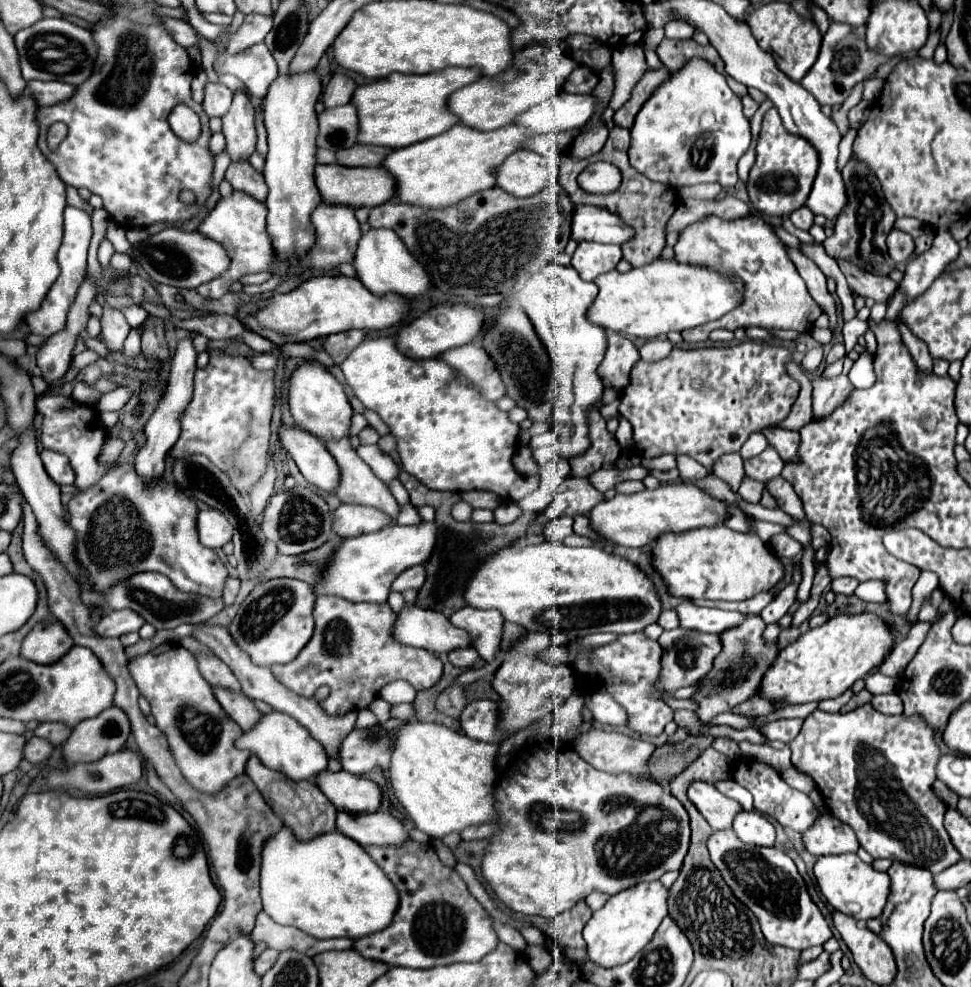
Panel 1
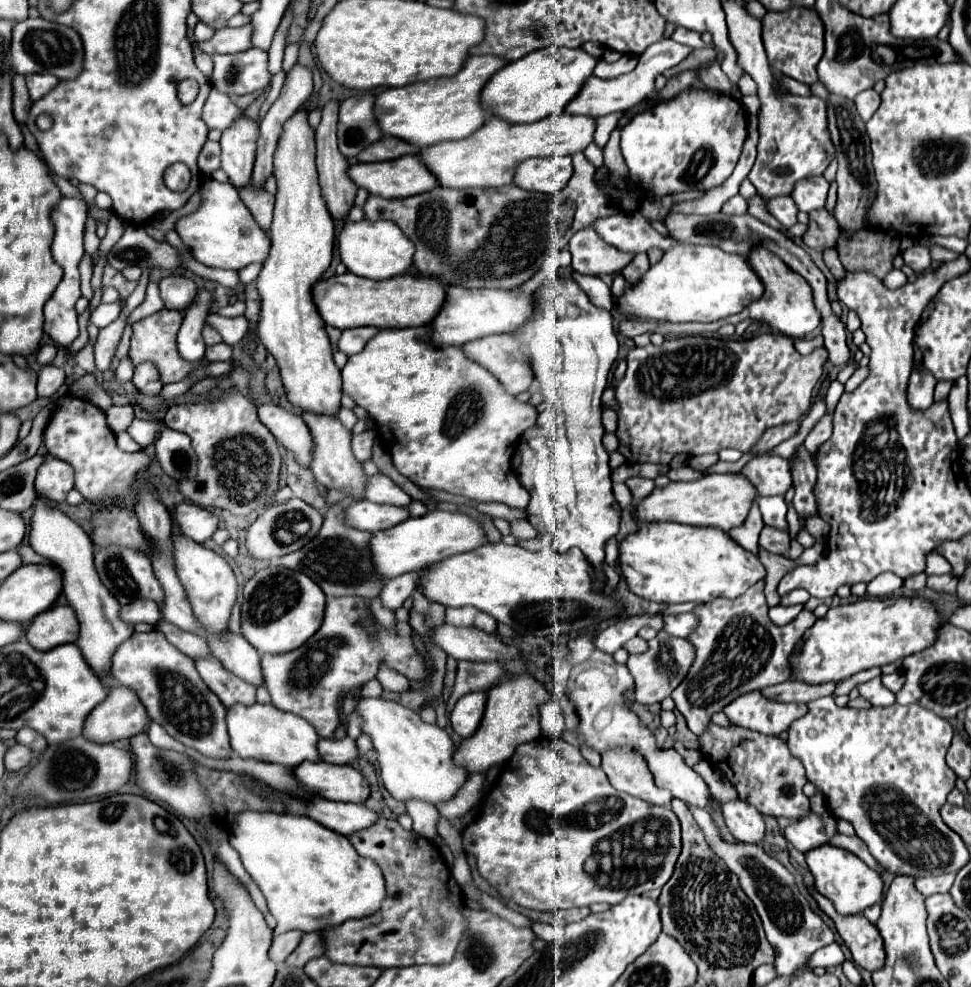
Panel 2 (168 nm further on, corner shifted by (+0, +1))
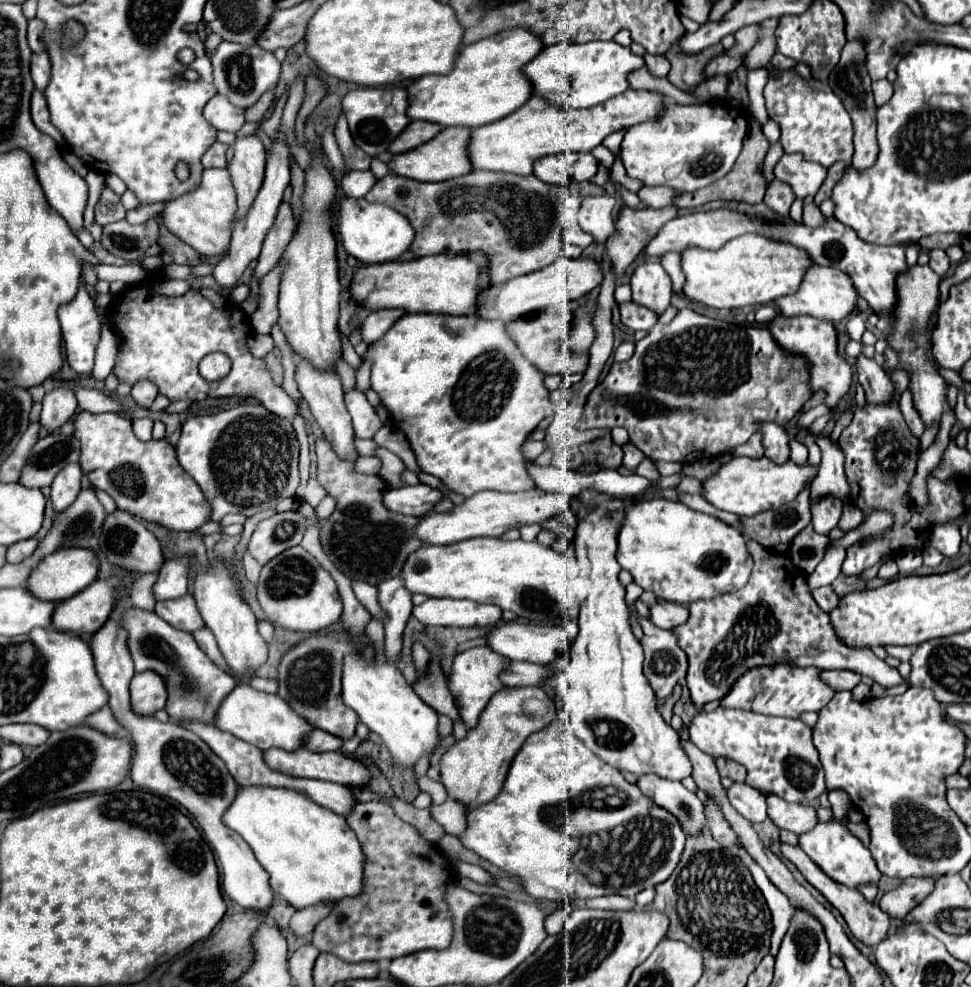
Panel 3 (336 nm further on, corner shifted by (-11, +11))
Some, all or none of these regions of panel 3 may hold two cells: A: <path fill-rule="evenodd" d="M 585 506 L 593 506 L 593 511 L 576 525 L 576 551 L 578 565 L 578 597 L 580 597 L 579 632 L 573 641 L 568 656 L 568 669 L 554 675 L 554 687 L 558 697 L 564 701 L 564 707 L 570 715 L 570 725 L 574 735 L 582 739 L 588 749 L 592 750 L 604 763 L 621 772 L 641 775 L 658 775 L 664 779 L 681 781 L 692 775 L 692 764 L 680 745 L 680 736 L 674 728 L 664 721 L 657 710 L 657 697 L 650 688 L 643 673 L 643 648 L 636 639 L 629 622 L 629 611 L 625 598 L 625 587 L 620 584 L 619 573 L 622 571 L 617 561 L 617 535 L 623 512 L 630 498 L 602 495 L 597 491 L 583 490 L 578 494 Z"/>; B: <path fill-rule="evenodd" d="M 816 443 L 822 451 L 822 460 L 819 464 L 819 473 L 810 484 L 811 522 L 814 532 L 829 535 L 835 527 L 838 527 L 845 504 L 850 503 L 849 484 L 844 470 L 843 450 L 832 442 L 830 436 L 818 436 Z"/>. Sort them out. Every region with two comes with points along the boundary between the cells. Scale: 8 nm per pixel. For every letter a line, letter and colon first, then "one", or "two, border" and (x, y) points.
A: one
B: two, border (810, 503), (830, 495), (844, 504)

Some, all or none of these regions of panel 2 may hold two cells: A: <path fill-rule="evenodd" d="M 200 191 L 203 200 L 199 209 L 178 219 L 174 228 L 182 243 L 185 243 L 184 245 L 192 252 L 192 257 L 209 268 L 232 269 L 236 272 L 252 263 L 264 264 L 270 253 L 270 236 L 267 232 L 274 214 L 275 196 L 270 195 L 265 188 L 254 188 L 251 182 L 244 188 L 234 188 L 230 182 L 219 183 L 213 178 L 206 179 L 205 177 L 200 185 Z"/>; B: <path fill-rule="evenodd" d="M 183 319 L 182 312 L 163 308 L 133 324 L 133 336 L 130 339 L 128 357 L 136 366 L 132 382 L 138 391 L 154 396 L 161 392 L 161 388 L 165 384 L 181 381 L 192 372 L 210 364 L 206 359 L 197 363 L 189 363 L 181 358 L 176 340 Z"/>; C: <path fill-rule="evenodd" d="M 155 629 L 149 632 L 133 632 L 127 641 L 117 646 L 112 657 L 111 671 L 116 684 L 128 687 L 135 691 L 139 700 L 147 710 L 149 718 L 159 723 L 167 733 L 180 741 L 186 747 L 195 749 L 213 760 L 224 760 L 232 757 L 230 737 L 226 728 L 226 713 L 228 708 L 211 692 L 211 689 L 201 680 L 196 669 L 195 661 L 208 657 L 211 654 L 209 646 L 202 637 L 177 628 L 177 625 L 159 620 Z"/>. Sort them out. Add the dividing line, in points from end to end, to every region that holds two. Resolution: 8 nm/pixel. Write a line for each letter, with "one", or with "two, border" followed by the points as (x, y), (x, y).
A: two, border (238, 188), (240, 199), (247, 207), (253, 219), (266, 232)
B: two, border (136, 366), (144, 360), (150, 360), (158, 369), (159, 378), (163, 385)
C: two, border (154, 630), (158, 630), (167, 640), (194, 661)

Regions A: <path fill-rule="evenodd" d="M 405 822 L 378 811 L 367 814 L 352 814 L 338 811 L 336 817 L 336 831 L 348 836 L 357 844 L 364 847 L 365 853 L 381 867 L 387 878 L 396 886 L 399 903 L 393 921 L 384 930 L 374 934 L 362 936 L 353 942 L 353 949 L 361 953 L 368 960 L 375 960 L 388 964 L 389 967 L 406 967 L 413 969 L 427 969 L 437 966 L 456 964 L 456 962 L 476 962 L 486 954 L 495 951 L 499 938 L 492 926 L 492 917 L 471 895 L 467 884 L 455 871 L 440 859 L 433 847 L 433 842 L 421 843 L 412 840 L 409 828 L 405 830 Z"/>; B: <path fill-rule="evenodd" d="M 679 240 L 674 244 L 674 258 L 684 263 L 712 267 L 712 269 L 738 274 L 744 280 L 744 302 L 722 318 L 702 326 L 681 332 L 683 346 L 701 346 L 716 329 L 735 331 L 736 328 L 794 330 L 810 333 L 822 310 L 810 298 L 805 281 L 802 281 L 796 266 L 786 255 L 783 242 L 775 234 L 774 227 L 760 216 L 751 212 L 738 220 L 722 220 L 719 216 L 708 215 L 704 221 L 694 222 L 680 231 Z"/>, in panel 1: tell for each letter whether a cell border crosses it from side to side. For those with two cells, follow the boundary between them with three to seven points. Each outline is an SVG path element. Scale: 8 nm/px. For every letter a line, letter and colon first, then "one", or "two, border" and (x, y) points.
A: two, border (409, 838), (406, 838), (398, 845), (369, 844), (363, 846)
B: one

